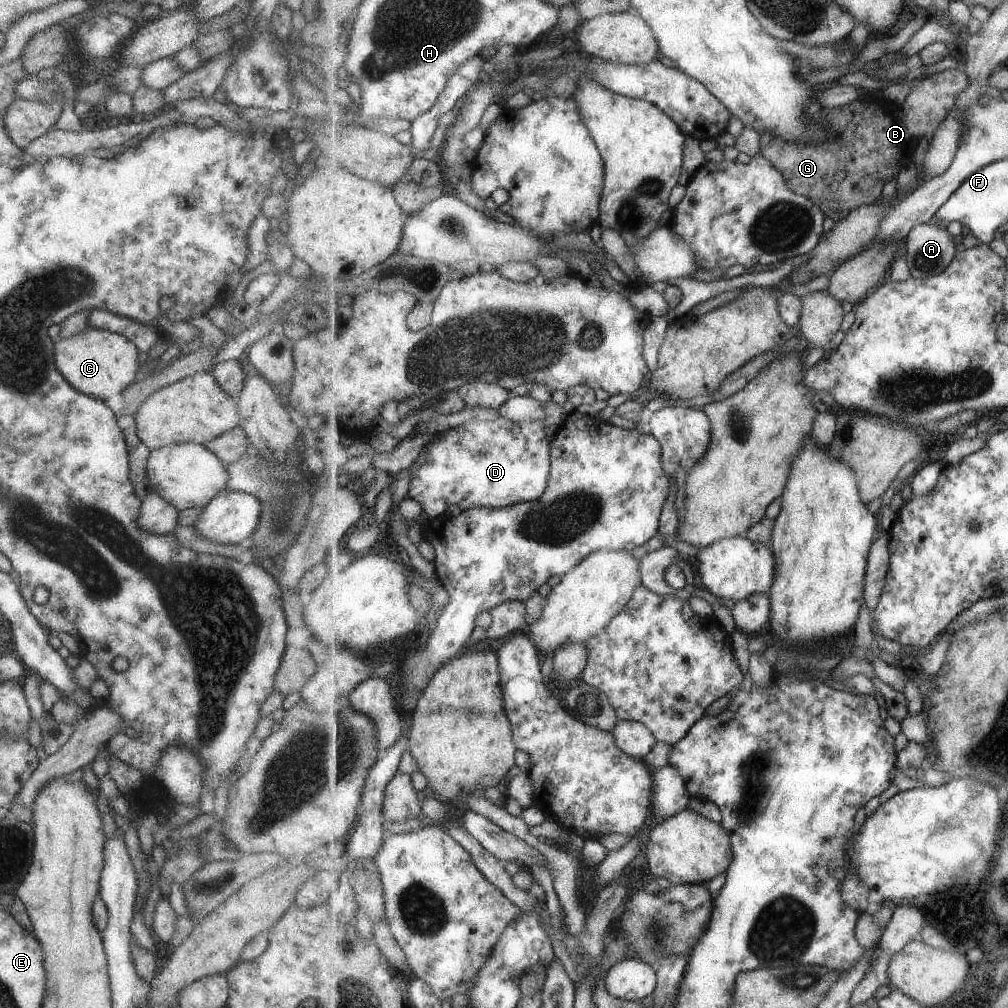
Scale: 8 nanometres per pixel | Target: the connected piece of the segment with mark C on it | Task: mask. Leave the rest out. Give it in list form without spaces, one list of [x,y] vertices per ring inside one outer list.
[[[86,326],[73,336],[52,345],[53,364],[59,374],[77,392],[112,403],[116,396],[133,383],[139,362],[137,349],[129,339],[103,329]]]

